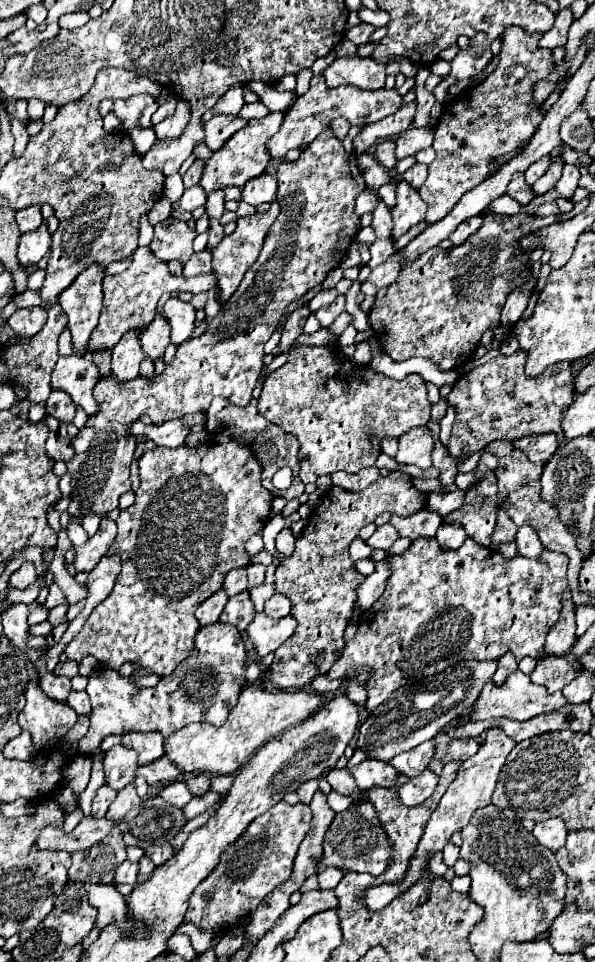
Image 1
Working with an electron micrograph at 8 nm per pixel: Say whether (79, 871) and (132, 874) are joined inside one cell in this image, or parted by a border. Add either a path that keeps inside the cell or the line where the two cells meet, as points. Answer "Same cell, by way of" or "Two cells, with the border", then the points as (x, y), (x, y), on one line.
Two cells, with the border (115, 883), (114, 878), (116, 875), (116, 870), (118, 869), (118, 866), (120, 866), (120, 864), (122, 864), (122, 862), (126, 861), (127, 859)

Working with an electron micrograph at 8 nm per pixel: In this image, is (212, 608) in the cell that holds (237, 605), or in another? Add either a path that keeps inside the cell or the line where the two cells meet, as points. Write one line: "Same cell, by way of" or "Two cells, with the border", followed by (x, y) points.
Two cells, with the border (219, 621), (220, 614), (222, 614), (222, 612), (224, 611), (224, 608), (228, 603), (229, 597)

